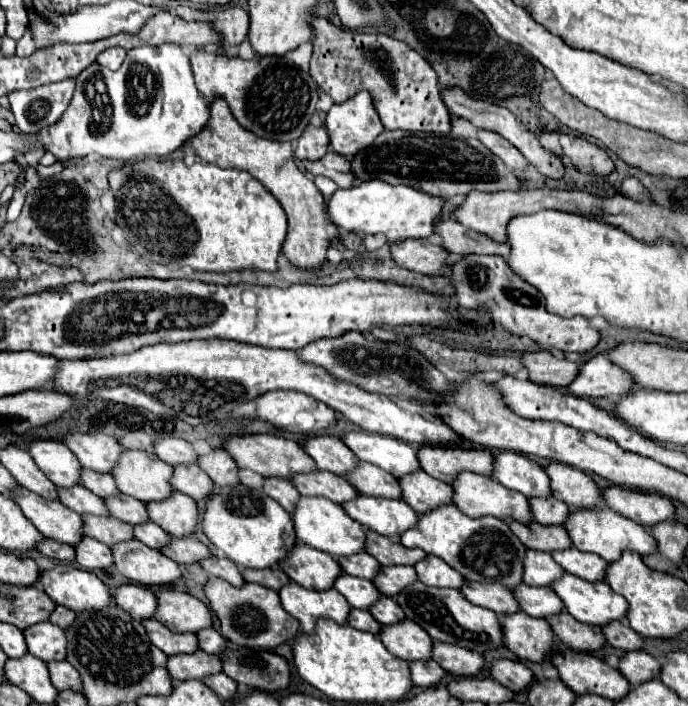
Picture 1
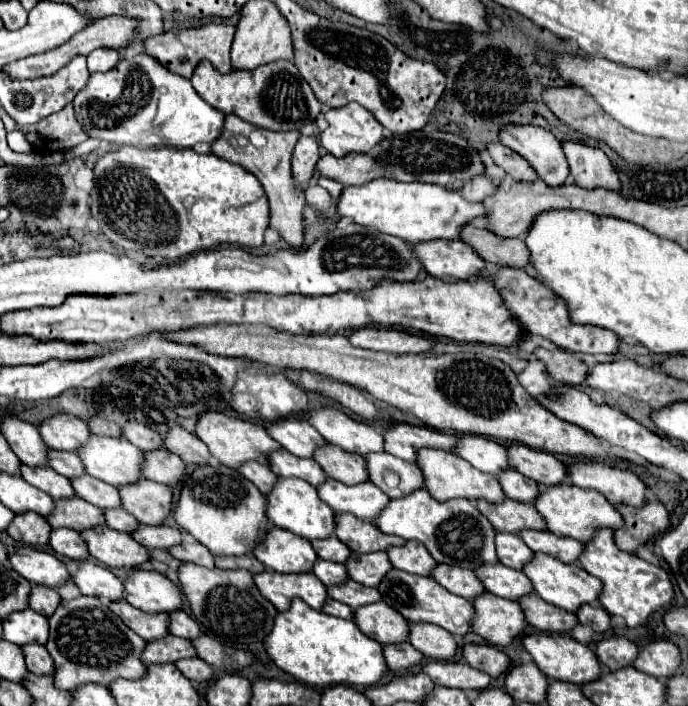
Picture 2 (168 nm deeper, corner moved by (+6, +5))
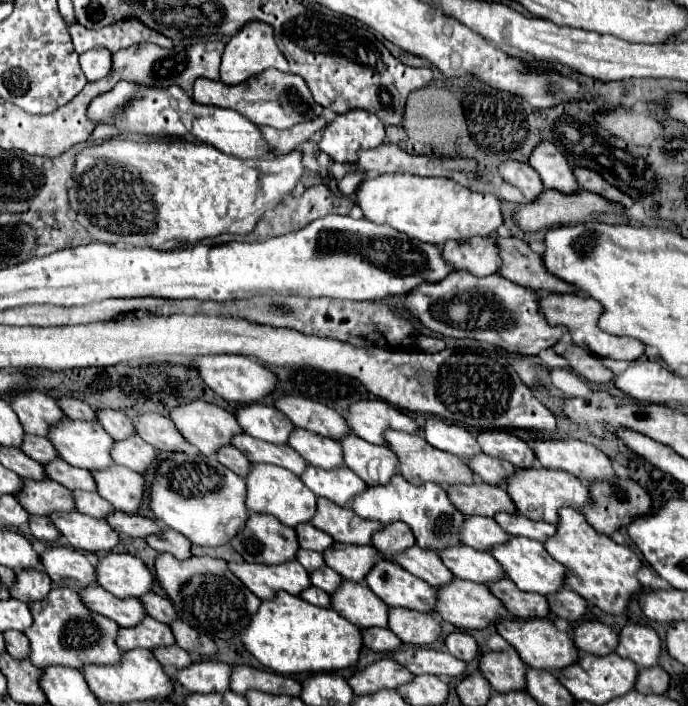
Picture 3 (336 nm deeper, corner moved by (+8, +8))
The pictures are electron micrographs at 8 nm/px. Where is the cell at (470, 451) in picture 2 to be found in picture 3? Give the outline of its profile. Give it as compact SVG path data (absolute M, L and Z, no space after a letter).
M429 416L421 424L421 434L431 446L455 454L459 458L471 458L481 452L475 436L467 428L457 426L453 422L445 422L435 416Z

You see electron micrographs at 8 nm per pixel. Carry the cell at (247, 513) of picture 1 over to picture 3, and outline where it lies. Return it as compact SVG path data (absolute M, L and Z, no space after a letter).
M173 452L169 458L161 460L155 468L155 478L151 480L151 488L149 488L149 510L165 526L189 538L191 544L221 546L227 544L247 522L249 514L245 508L245 480L235 472L231 472L229 468L221 466L215 458L205 458L201 454L191 456L185 452Z

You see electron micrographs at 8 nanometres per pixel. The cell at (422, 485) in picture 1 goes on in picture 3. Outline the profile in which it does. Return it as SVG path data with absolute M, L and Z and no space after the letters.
M345 434L339 440L343 448L343 462L369 486L389 482L397 472L397 456L387 446L375 446L355 434Z

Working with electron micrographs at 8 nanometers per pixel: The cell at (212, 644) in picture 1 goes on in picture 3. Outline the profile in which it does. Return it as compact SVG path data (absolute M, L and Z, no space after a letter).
M149 592L149 594L145 594L145 598L139 598L139 600L145 606L145 614L149 614L151 618L155 618L159 622L169 624L169 622L173 622L177 618L171 602L167 598L163 598L163 596L157 596L155 592Z

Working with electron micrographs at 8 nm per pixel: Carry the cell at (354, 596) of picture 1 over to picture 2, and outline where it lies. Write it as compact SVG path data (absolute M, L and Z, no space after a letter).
M319 559L313 567L313 573L323 581L323 585L333 587L333 585L343 585L349 577L347 577L347 569L341 563L331 563L331 561L323 561Z

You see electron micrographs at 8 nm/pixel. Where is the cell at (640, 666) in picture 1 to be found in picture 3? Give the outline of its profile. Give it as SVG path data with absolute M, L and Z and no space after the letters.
M587 620L573 630L573 642L581 652L605 656L615 650L619 638L617 632L607 624L601 624L597 620Z

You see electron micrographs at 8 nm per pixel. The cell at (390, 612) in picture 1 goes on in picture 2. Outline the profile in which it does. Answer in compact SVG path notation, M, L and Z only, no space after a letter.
M353 579L345 581L343 585L329 587L327 591L329 591L329 597L333 597L333 599L337 599L337 601L341 601L341 603L351 605L351 609L359 609L359 607L363 607L363 605L381 601L377 589L359 585L359 583L355 583Z

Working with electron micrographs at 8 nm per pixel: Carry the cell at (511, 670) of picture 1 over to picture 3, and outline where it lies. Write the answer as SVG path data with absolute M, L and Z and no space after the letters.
M453 632L449 636L445 636L445 646L449 650L449 654L453 654L455 658L469 662L473 658L479 656L479 646L473 640L473 636L465 634L465 632Z

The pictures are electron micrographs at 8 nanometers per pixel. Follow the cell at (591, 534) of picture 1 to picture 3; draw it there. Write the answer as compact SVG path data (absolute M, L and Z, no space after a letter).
M543 466L517 468L509 478L505 478L505 490L509 492L509 498L513 500L517 512L525 514L531 520L545 520L549 524L557 522L557 510L561 506L571 506L579 510L591 502L585 482L573 478L573 474L565 474L563 470L549 470Z

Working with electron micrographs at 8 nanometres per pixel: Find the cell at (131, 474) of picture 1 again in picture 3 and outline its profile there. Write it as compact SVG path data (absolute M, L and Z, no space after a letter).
M63 418L49 428L47 438L57 450L59 458L71 466L103 470L113 464L109 456L113 438L109 438L109 434L97 422Z

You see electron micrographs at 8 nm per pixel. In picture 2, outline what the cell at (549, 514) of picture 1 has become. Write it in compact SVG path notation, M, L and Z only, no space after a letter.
M507 471L499 475L499 483L509 499L515 499L519 503L535 503L535 497L539 497L539 485L531 481L529 477L523 477L519 471Z

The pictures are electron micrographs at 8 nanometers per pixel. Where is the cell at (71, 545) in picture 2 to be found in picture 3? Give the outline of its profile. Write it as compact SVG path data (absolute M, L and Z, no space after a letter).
M29 516L29 532L39 538L39 540L59 540L61 534L57 532L57 528L51 524L51 520L47 516Z

